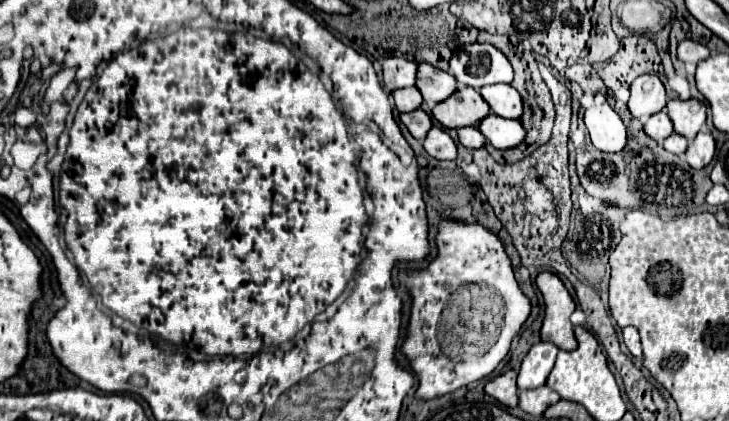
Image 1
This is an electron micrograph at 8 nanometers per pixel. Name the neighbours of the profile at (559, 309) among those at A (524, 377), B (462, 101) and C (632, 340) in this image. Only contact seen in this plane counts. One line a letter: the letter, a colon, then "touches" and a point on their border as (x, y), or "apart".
A: touches (549, 341)
B: apart
C: apart

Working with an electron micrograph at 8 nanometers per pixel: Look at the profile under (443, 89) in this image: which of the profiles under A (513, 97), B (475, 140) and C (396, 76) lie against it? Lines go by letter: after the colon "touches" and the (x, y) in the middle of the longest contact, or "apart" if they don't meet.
A: apart
B: apart
C: touches (417, 75)

